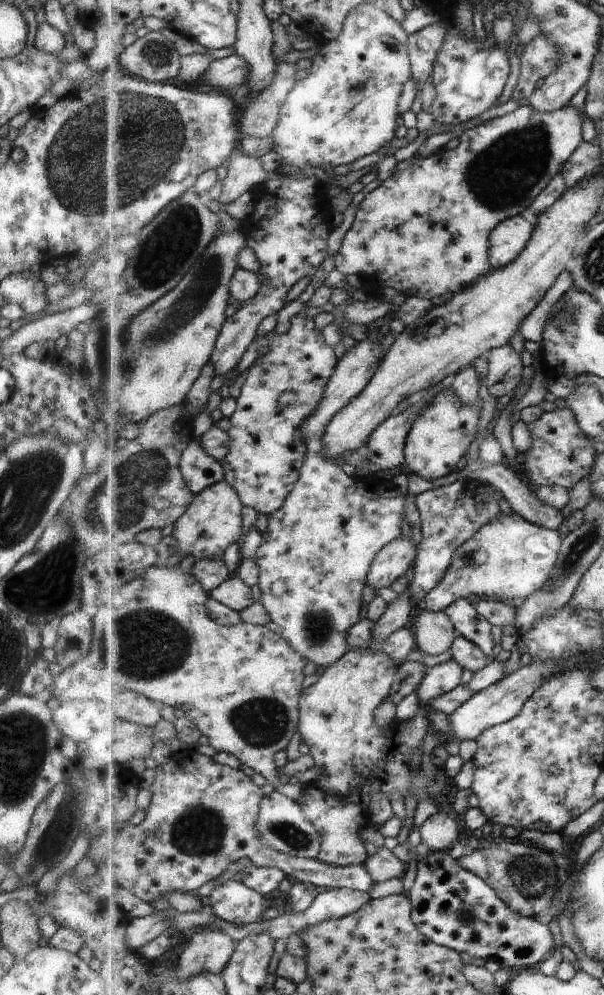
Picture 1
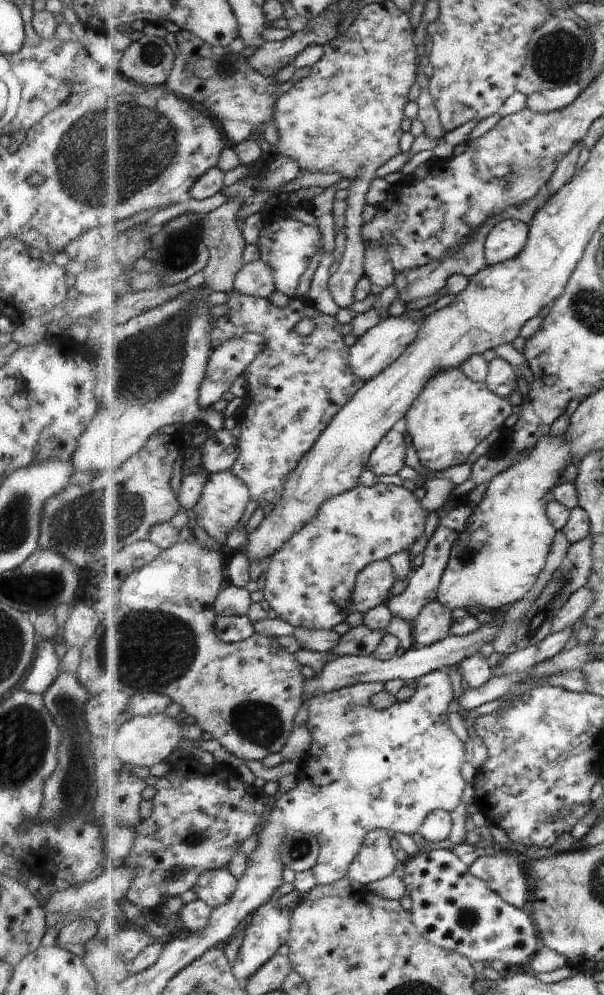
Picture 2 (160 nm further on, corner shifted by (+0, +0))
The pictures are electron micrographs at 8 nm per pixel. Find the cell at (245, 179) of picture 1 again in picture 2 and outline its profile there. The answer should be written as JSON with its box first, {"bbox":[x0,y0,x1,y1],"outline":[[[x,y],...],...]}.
{"bbox":[199,197,248,293],"outline":[[[235,197],[219,208],[202,216],[202,227],[200,230],[200,238],[209,247],[210,259],[208,265],[199,274],[201,285],[204,285],[210,292],[228,293],[234,289],[234,282],[237,274],[246,264],[244,252],[248,245],[241,234],[241,226],[239,226],[237,218],[237,210],[244,207],[245,198]]]}

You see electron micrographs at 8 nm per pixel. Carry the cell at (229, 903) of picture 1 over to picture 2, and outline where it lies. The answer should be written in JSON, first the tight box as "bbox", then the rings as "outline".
{"bbox":[192,867,238,908],"outline":[[[227,867],[204,872],[192,891],[198,899],[205,901],[211,908],[217,908],[233,896],[238,880]]]}

